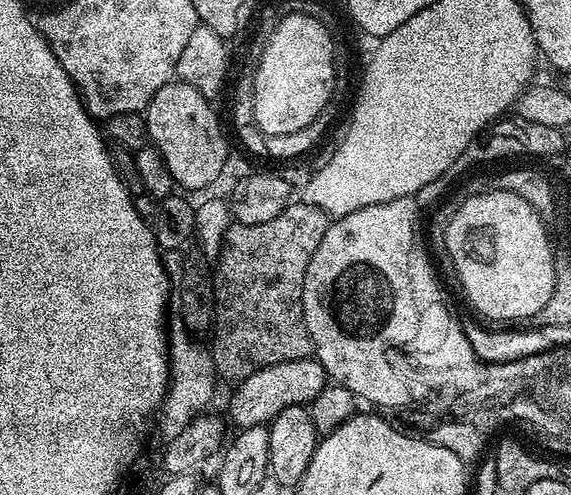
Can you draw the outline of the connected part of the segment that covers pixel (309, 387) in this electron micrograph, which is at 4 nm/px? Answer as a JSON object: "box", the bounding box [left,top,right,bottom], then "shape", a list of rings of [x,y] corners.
{"box":[231,357,329,427],"shape":[[[314,357],[261,366],[234,387],[231,394],[231,418],[236,427],[267,426],[290,406],[307,406],[328,385],[329,378]]]}

